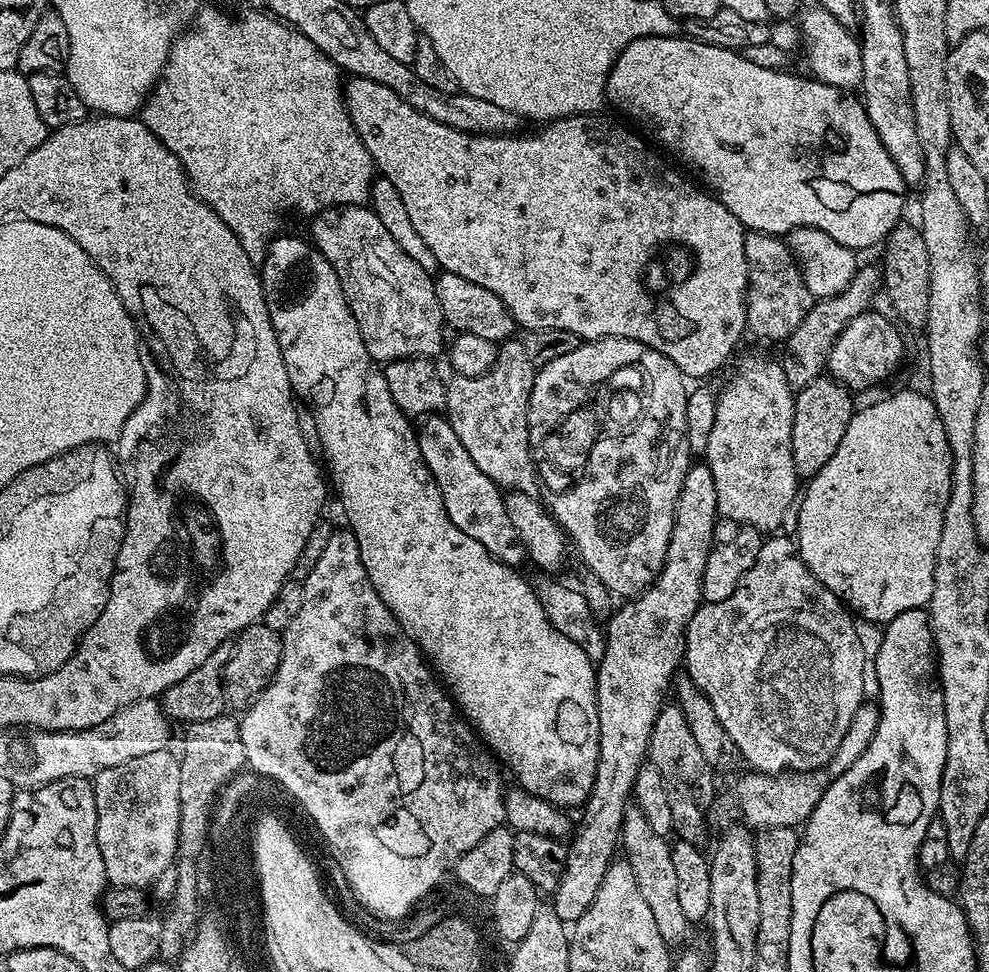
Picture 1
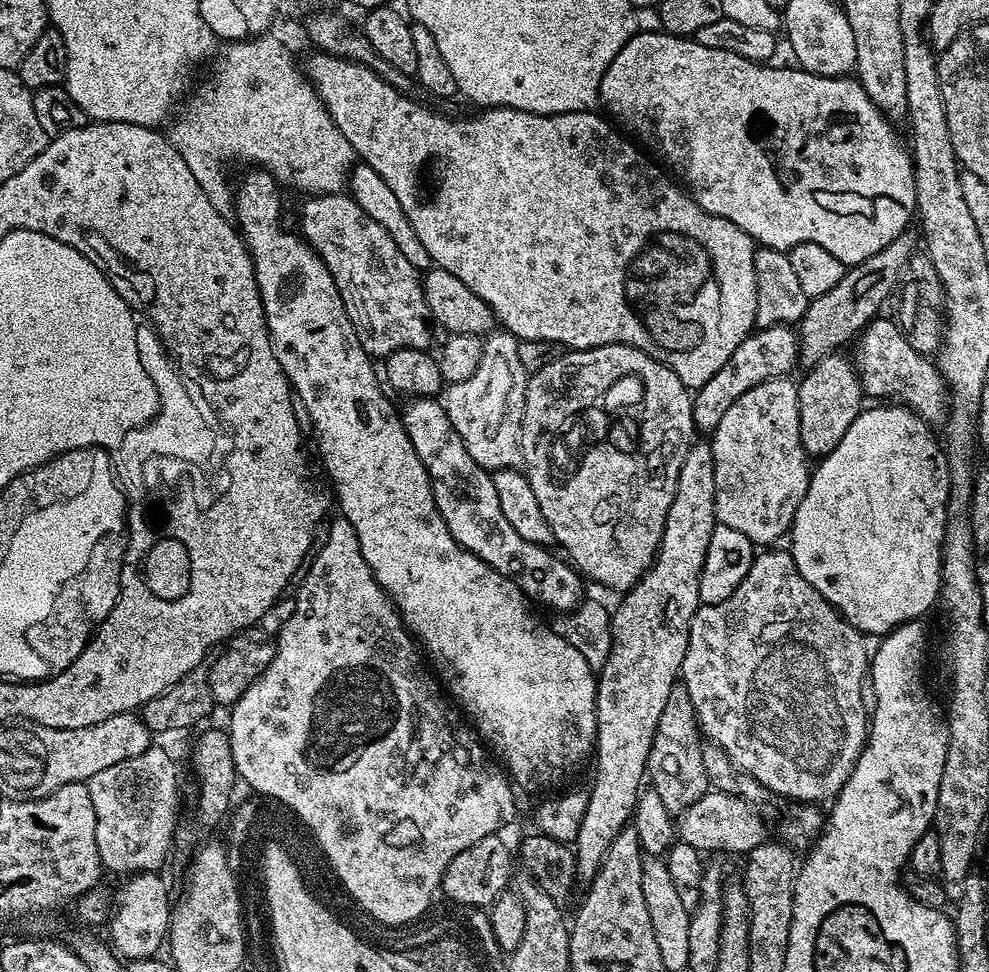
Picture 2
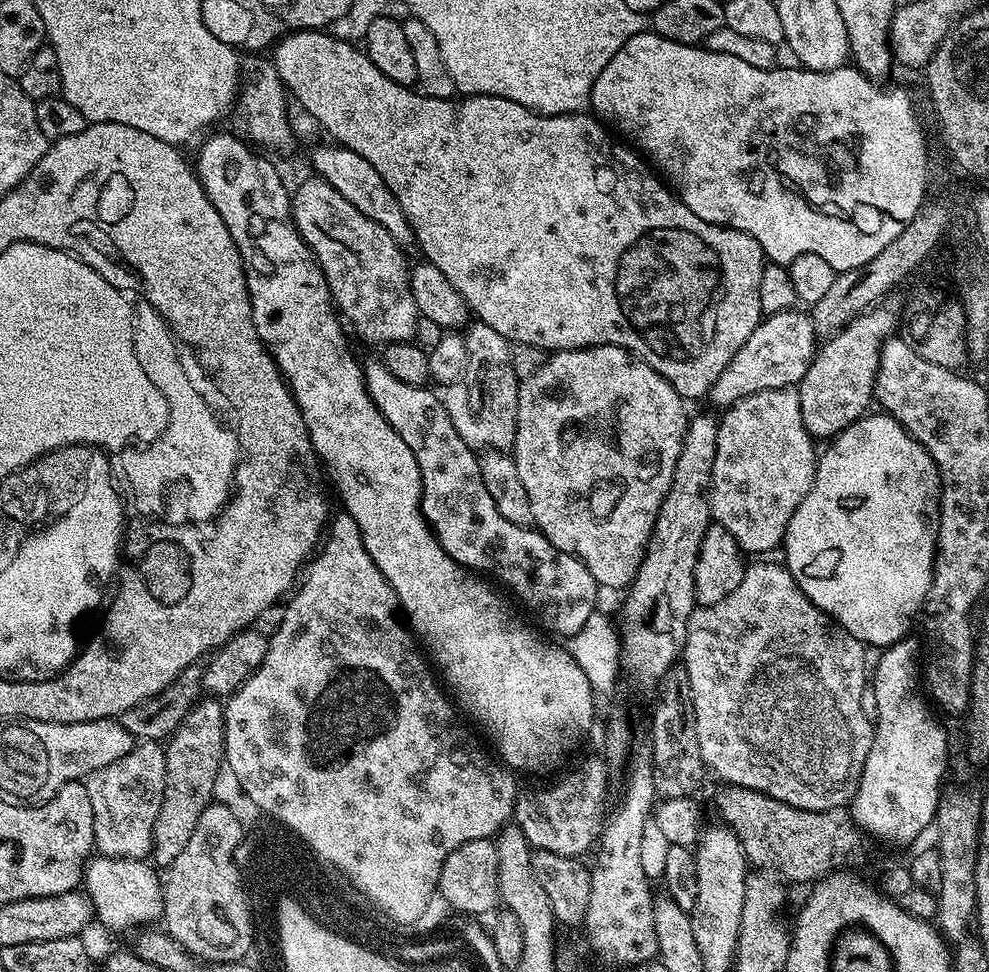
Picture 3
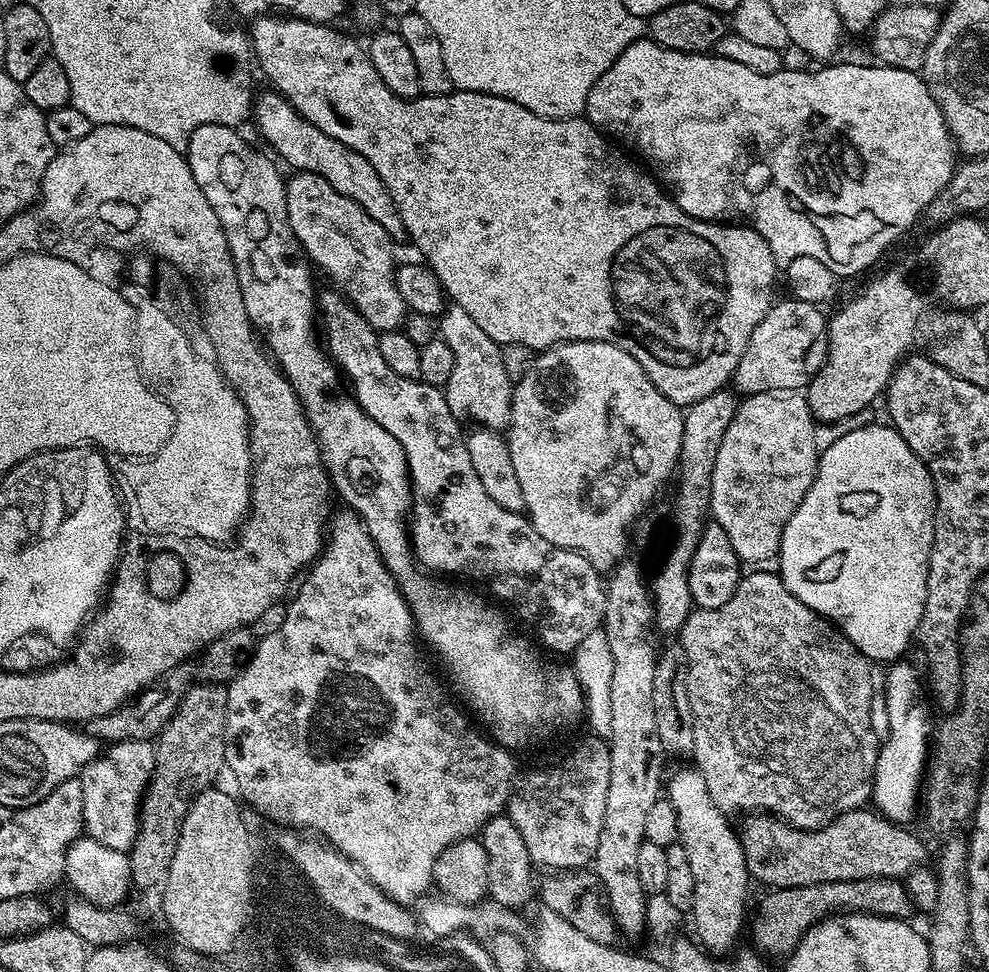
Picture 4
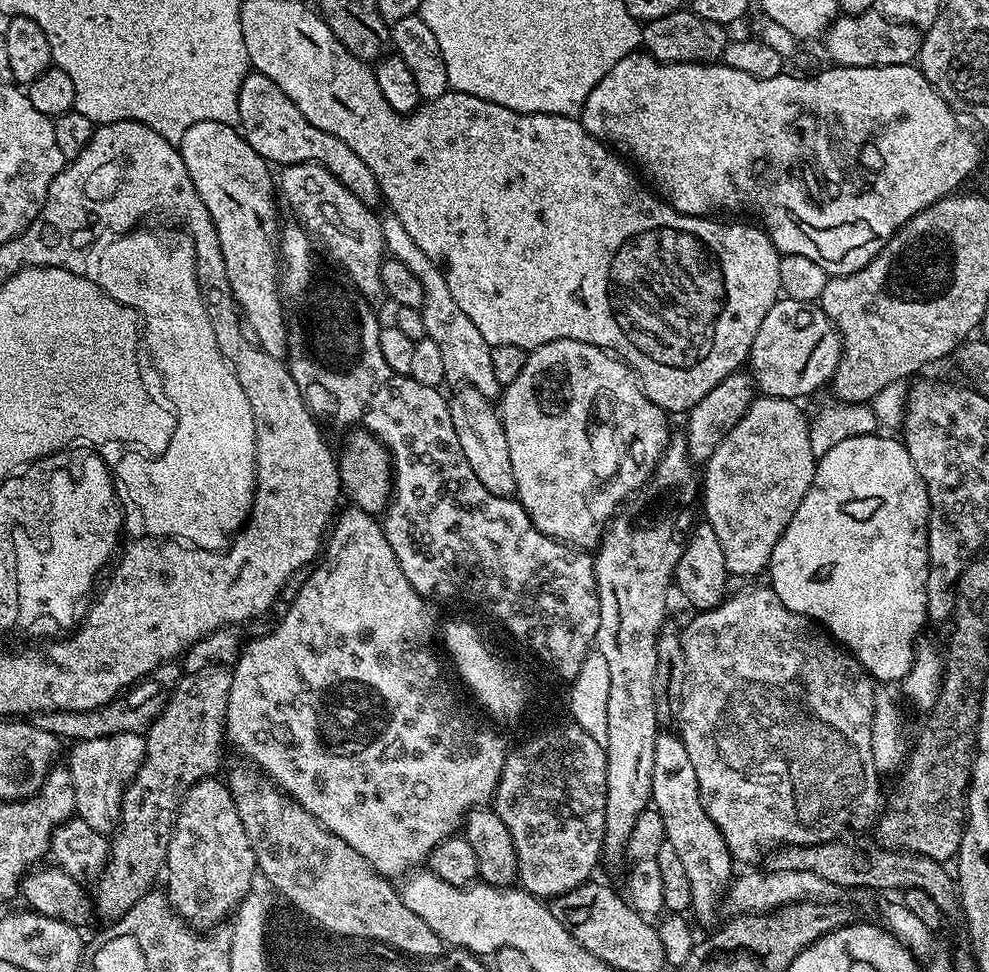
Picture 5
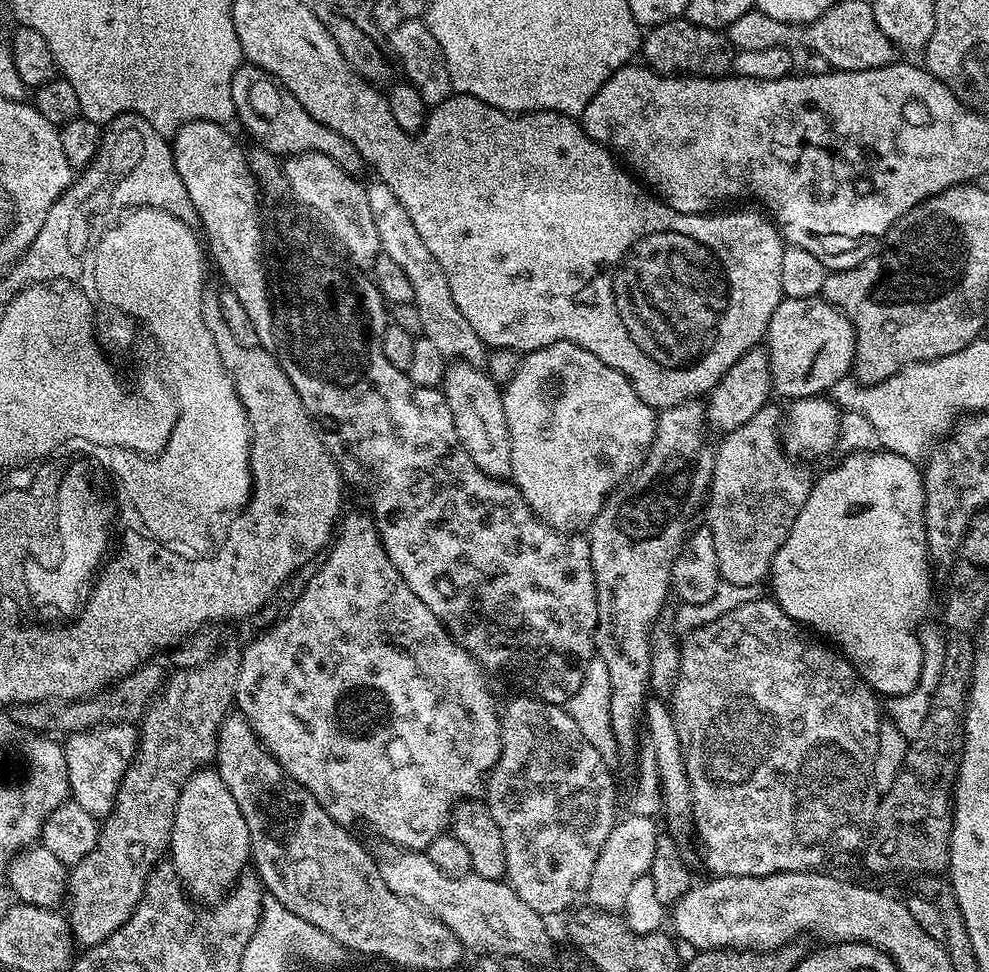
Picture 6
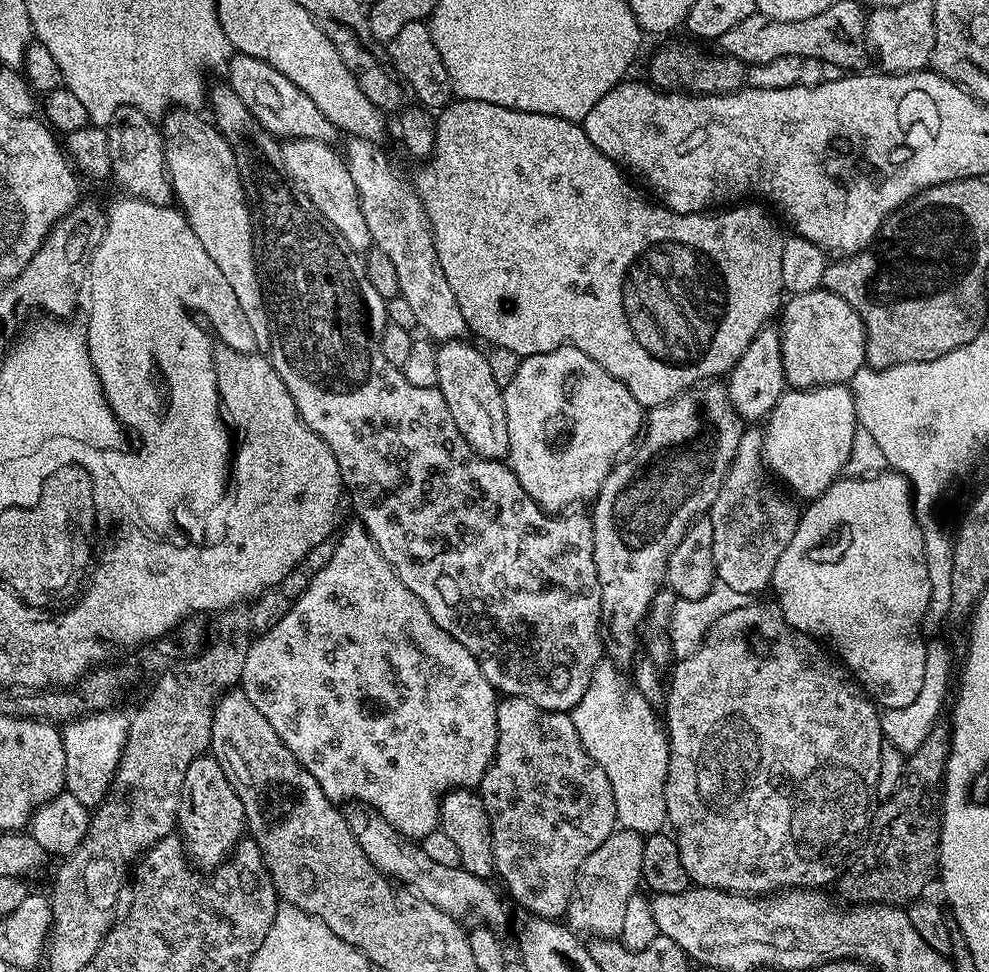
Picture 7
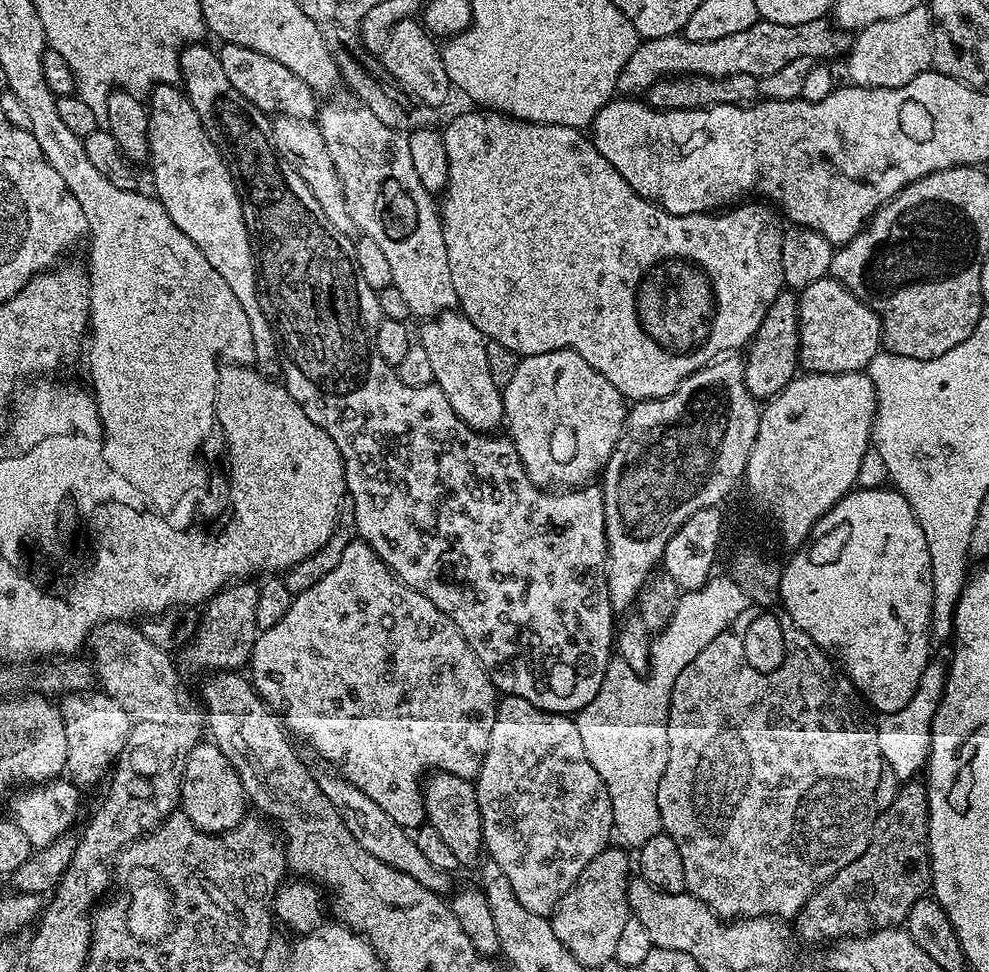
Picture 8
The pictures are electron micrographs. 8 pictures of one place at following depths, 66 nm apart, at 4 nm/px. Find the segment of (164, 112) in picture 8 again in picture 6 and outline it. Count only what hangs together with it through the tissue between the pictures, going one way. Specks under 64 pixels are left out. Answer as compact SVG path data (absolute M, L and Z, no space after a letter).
M195 120L189 124L183 124L177 128L175 136L171 137L170 143L172 145L172 157L176 163L178 174L182 178L182 186L186 186L186 194L190 194L190 202L192 203L191 211L196 212L196 216L200 219L200 224L204 227L202 231L203 239L206 241L207 253L210 255L211 263L214 265L216 272L225 282L232 284L234 296L238 298L238 302L242 304L246 310L247 317L250 318L251 325L254 326L255 333L258 334L260 344L264 346L271 345L274 340L274 333L272 331L272 297L270 295L270 272L266 267L266 232L262 227L262 216L258 211L258 185L255 176L253 176L250 166L248 165L248 157L245 149L240 149L236 145L234 137L228 133L229 129L223 124L215 124L209 120Z

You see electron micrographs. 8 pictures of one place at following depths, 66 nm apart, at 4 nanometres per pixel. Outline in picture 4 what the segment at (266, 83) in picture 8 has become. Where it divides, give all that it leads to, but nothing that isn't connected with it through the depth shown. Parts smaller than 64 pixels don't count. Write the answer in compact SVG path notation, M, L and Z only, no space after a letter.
M275 90L267 91L255 97L254 121L261 138L273 148L271 151L296 172L313 172L326 178L326 182L330 182L338 194L346 194L350 202L362 206L362 210L366 210L366 214L370 214L370 218L374 218L374 222L378 222L378 226L382 226L393 241L403 241L406 233L402 214L398 214L398 206L394 206L390 190L386 190L382 178L378 178L378 170L374 170L374 166L370 166L362 154L350 150L350 146L342 146L338 138L330 138L330 134L318 130L318 126L304 119L285 96Z

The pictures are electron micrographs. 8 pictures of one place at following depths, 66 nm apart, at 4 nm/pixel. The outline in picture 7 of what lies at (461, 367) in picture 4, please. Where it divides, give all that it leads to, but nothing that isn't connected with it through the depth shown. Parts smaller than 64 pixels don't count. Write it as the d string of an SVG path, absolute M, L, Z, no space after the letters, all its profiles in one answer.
M352 138L347 141L346 159L350 178L354 178L354 186L358 188L358 198L362 206L362 218L366 218L366 226L370 226L370 234L375 247L388 255L394 262L394 270L398 270L398 286L400 295L404 297L417 318L418 328L425 337L436 342L461 339L468 332L466 318L462 318L462 310L458 310L458 298L454 298L454 290L450 290L450 282L446 282L446 274L442 274L442 266L438 262L438 254L432 241L432 225L429 224L422 202L418 198L413 181L408 180L396 169L396 164L383 152L375 140Z

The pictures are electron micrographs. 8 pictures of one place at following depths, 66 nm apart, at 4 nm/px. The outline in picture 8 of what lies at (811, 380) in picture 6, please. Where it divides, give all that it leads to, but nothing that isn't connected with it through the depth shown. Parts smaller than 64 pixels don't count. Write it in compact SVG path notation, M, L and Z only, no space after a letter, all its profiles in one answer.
M825 278L811 282L798 292L800 305L800 363L805 373L837 376L843 372L864 372L882 350L880 315L866 306L839 280Z

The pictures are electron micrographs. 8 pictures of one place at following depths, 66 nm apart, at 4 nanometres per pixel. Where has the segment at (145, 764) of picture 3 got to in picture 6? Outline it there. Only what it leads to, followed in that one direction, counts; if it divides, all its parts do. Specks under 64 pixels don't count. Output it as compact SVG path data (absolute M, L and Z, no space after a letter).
M103 724L85 732L75 732L63 741L66 770L70 770L71 799L86 814L103 818L110 814L116 801L118 786L130 766L140 742L136 724Z

